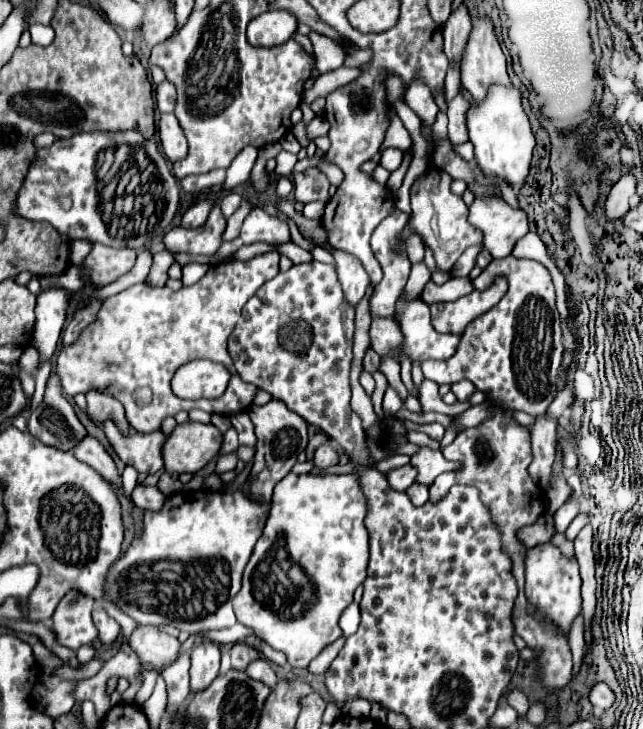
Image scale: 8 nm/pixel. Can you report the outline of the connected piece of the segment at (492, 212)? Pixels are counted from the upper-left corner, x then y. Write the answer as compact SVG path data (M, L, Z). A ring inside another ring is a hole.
M483 197L469 207L469 223L483 231L483 247L495 257L507 257L513 245L529 231L523 209L509 207L499 197Z

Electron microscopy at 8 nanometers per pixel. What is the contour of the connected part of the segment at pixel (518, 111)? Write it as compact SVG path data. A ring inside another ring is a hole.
M489 87L487 97L467 111L469 141L475 147L475 161L485 177L499 177L515 189L521 189L529 175L531 151L535 147L535 135L529 119L521 107L521 95L515 87Z

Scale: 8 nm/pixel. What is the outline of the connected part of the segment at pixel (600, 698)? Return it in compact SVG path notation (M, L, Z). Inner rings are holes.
M597 683L591 689L591 693L589 693L589 701L591 701L591 705L593 705L593 709L597 713L603 713L605 709L609 709L611 703L613 703L613 699L615 699L613 691L605 683Z

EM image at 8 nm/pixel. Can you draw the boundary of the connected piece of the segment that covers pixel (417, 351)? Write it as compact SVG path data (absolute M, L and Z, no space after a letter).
M423 299L397 303L397 317L405 335L405 353L411 359L447 359L455 353L459 335L437 333L429 319L429 305Z

